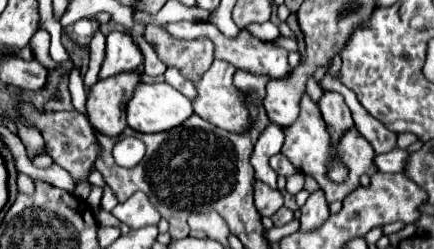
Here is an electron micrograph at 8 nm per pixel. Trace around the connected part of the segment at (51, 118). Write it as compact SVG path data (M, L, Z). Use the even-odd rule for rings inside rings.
M27 103L17 105L17 109L27 119L27 123L31 123L33 127L39 127L39 131L43 133L45 143L49 147L49 155L53 157L53 161L57 165L61 165L63 169L67 169L75 181L79 181L79 179L83 179L83 177L89 175L89 171L91 171L91 167L93 167L95 159L97 159L99 147L95 143L93 127L91 127L91 123L87 123L87 117L85 115L81 115L79 111L69 111L69 113L65 113L65 111L59 111L59 113L41 113L33 105L27 105Z

